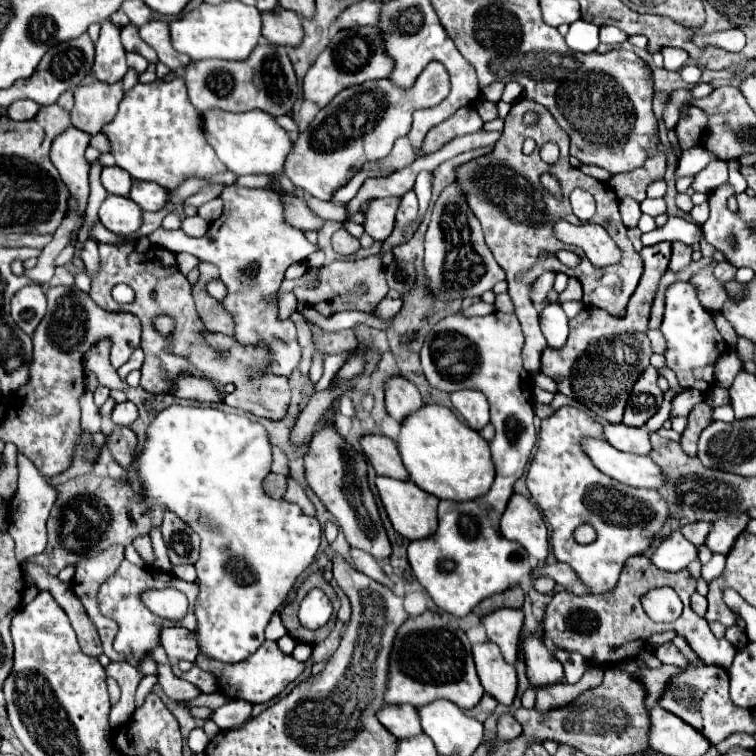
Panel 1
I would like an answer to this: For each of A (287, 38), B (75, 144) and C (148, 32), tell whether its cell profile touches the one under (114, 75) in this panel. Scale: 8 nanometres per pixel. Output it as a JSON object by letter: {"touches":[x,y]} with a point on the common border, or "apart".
{"A":"apart","B":"apart","C":"apart"}

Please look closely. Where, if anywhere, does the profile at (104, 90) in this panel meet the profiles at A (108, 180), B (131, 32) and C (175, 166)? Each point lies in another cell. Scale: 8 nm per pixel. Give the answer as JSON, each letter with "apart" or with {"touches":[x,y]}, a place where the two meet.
{"A":"apart","B":"apart","C":{"touches":[115,114]}}

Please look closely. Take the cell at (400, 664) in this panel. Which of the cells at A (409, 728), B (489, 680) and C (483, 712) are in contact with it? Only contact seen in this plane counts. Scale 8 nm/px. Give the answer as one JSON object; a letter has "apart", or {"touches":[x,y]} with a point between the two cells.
{"A":{"touches":[402,704]},"B":{"touches":[476,670]},"C":{"touches":[475,705]}}

